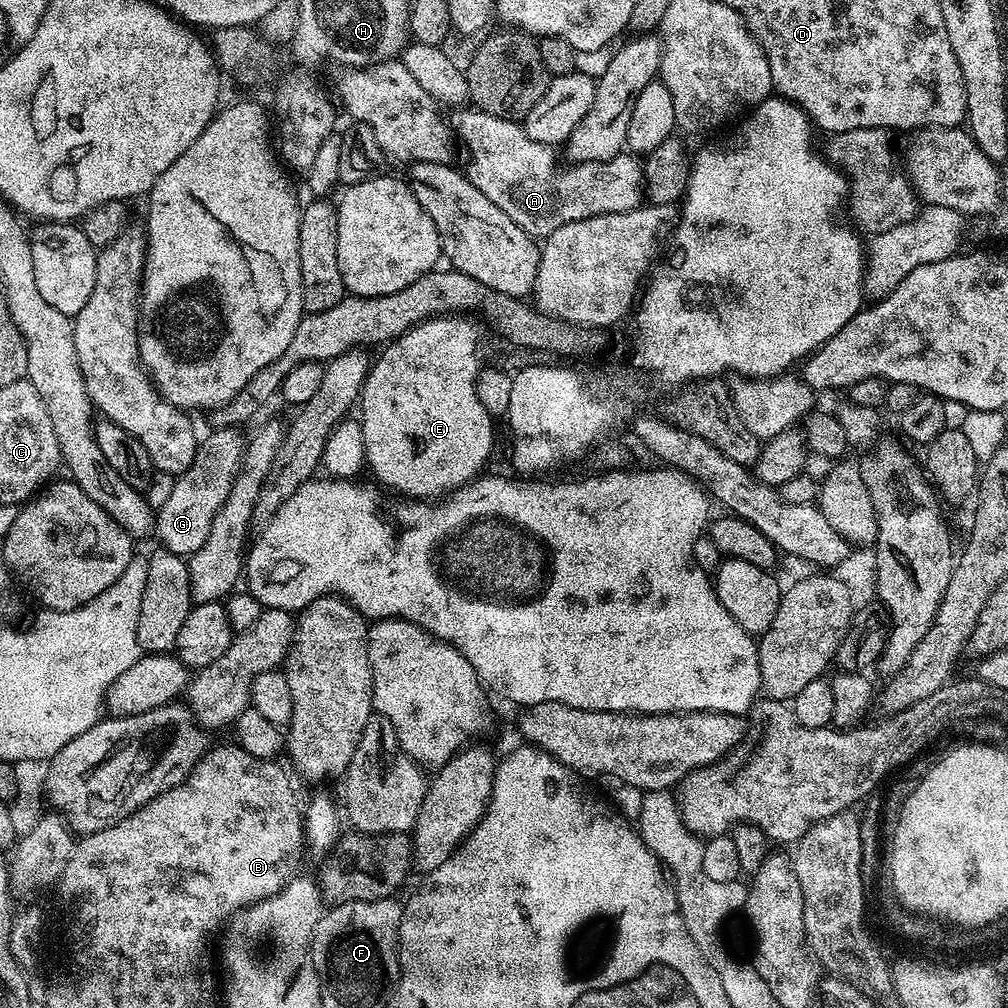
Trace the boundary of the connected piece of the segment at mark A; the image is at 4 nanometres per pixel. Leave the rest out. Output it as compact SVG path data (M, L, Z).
M479 110L473 113L464 124L464 140L472 147L472 169L467 169L466 175L478 190L482 190L482 194L486 194L486 198L490 198L490 202L494 202L494 206L498 206L498 210L510 214L510 218L514 218L514 222L518 222L518 226L532 237L548 237L560 226L591 216L633 211L645 199L644 170L635 155L621 154L613 160L580 162L569 172L560 172L556 176L553 149L549 145L531 140L517 121L503 120Z

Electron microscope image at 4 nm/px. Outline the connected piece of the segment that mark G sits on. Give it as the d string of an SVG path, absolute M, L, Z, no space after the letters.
M217 429L197 445L194 462L190 468L178 476L173 493L166 498L165 505L156 510L154 532L159 543L168 552L188 557L198 551L209 534L210 522L214 514L226 500L233 478L243 459L244 442L233 429Z

